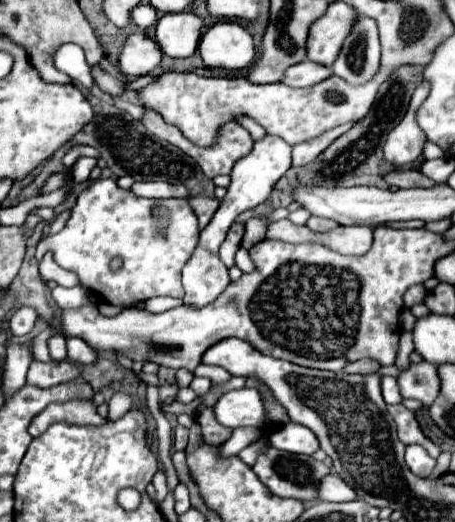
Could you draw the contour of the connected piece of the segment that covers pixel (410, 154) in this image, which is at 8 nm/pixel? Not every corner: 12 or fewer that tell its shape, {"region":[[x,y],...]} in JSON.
{"region":[[429,85],[413,93],[407,115],[387,137],[385,159],[397,167],[415,161],[427,139],[417,109]]}

